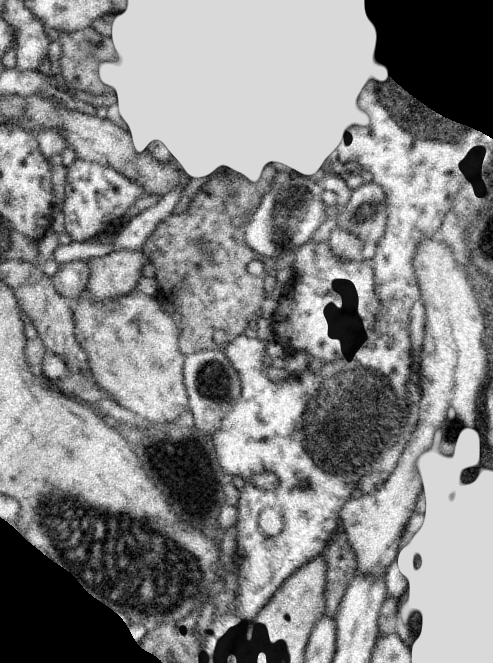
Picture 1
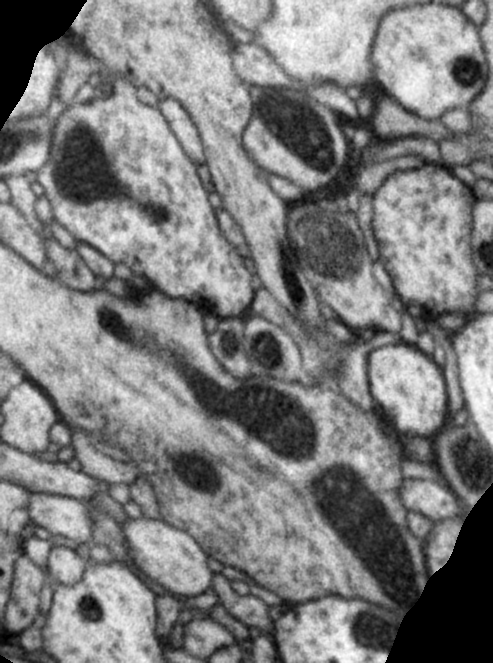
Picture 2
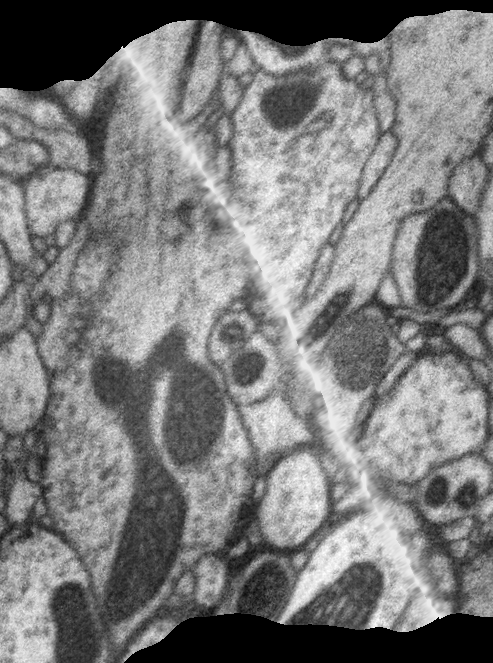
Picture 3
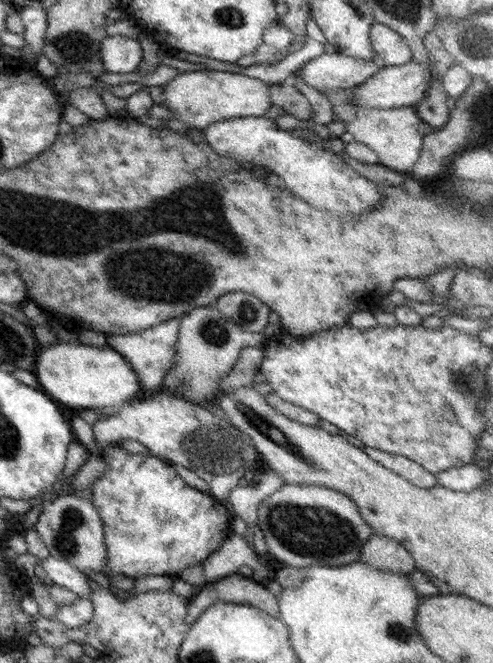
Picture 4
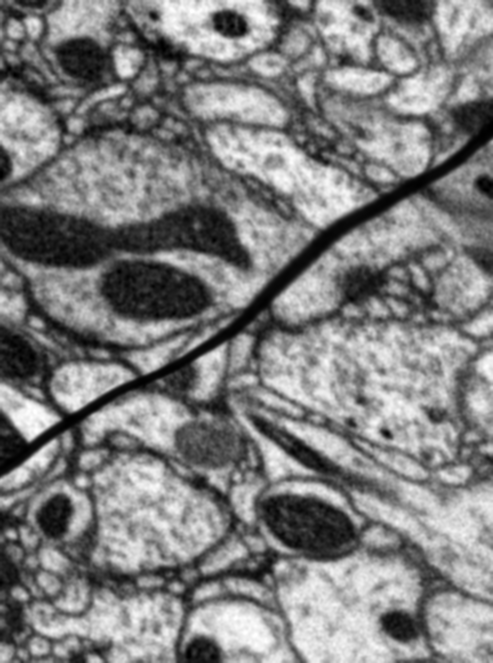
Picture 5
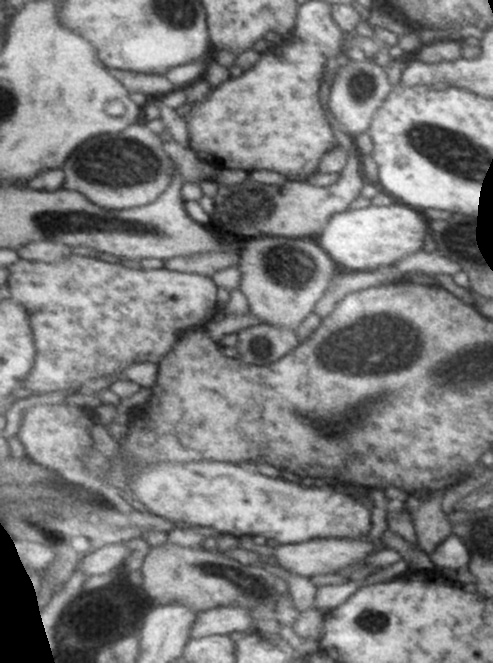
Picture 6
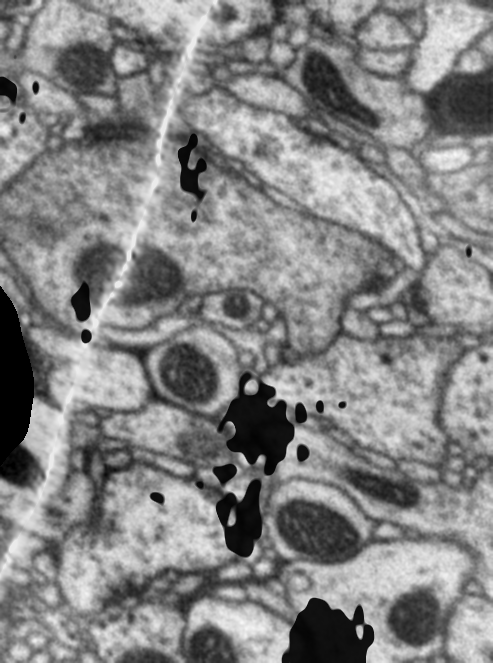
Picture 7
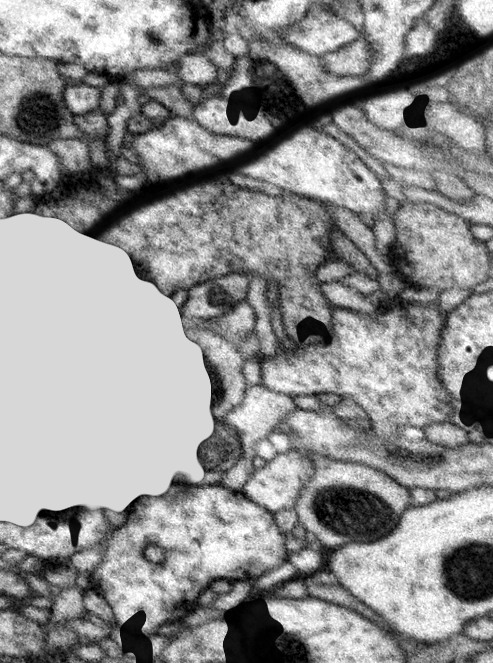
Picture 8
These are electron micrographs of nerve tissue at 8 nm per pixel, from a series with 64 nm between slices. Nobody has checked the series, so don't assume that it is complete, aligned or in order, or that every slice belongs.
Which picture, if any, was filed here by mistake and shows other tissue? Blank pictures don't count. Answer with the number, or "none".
1

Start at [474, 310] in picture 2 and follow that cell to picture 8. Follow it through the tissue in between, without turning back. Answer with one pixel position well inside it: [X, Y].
[206, 533]

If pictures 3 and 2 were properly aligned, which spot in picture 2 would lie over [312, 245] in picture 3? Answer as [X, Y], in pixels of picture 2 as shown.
[216, 230]

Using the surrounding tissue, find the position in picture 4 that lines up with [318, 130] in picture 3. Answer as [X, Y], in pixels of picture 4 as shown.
[441, 411]

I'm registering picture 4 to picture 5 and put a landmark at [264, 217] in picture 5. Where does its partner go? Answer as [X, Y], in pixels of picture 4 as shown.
[253, 198]

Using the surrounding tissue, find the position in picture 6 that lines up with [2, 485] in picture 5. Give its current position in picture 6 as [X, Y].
[415, 96]

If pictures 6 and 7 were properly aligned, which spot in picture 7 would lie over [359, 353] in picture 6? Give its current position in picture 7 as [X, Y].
[148, 269]

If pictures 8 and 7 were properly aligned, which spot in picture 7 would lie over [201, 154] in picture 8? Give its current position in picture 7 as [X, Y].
[236, 121]

